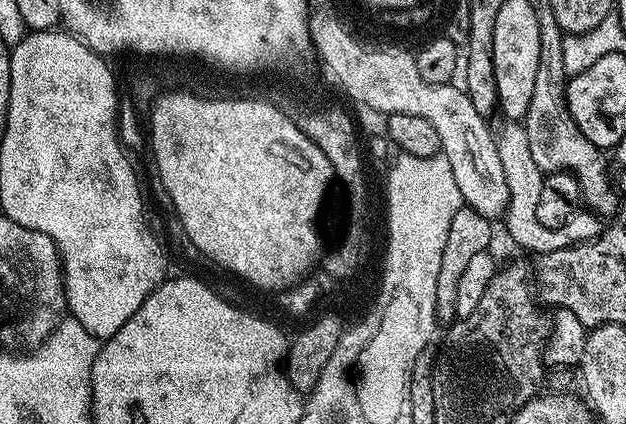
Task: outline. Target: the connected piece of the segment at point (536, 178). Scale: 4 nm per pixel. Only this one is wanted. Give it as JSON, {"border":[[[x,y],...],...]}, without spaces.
{"border":[[[503,122],[499,132],[497,128],[497,154],[501,154],[501,167],[505,170],[505,182],[509,184],[509,202],[505,213],[507,232],[511,240],[519,248],[524,248],[530,254],[542,254],[568,248],[574,244],[583,244],[586,240],[595,240],[602,234],[604,221],[590,210],[576,212],[565,226],[550,228],[541,226],[541,218],[537,218],[537,194],[541,194],[544,172],[533,162],[533,153],[529,150],[529,138],[522,123]]]}

